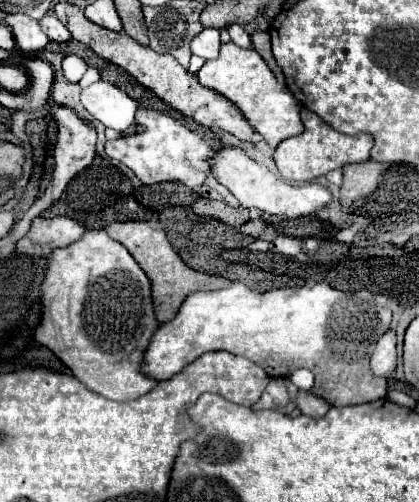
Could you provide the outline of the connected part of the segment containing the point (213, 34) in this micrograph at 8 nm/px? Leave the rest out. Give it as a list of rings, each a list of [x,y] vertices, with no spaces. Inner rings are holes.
[[[204,28],[196,38],[192,38],[190,42],[192,46],[192,54],[210,60],[210,58],[218,58],[218,50],[220,50],[220,32],[216,28]]]

